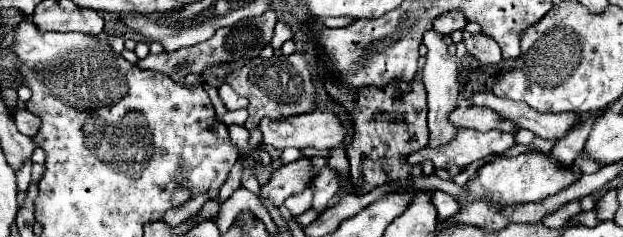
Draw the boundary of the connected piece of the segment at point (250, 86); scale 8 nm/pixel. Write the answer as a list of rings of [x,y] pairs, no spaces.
[[[291,54],[291,56],[273,56],[269,60],[263,58],[255,58],[249,60],[241,70],[229,74],[227,82],[233,86],[233,90],[237,90],[239,94],[243,94],[249,100],[249,120],[245,122],[245,128],[249,130],[251,138],[249,142],[253,146],[259,146],[261,136],[257,130],[257,124],[261,118],[271,118],[271,120],[279,120],[281,116],[295,116],[295,114],[305,114],[311,112],[311,106],[315,102],[315,84],[311,78],[311,68],[307,64],[307,58],[303,54]]]

